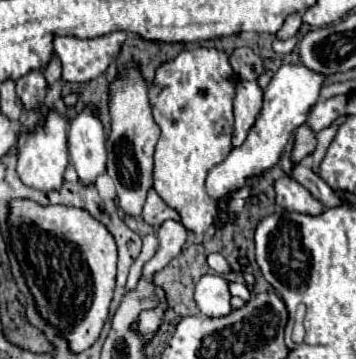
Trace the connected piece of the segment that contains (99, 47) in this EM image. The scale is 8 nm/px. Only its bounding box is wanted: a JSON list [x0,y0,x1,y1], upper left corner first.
[53,31,125,83]

